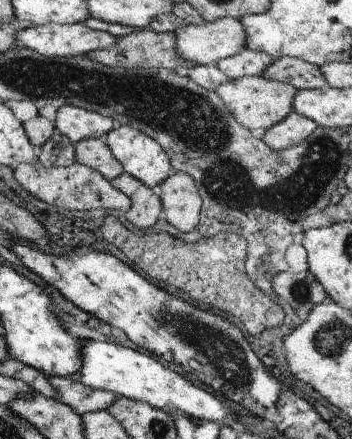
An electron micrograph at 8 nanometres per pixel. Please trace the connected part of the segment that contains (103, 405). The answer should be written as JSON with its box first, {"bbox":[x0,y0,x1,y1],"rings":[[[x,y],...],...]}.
{"bbox":[48,376,117,416],"rings":[[[50,376],[48,381],[56,389],[58,400],[72,407],[80,416],[107,410],[117,398],[116,393],[82,385],[76,377]]]}

